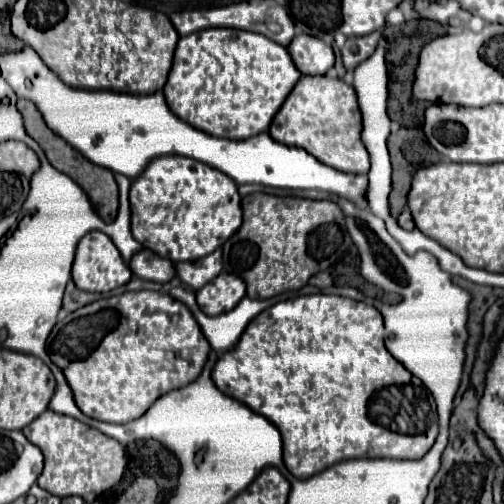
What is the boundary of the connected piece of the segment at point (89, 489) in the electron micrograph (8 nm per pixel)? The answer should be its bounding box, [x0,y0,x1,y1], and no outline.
[22,409,126,503]

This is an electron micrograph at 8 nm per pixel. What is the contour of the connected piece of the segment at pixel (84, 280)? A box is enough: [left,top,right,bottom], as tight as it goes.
[72,231,132,293]

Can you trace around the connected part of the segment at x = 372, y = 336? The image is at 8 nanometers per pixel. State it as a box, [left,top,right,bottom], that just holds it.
[212,293,438,479]

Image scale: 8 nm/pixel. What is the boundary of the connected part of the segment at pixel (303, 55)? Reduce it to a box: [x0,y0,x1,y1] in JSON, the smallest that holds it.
[288,35,336,75]

